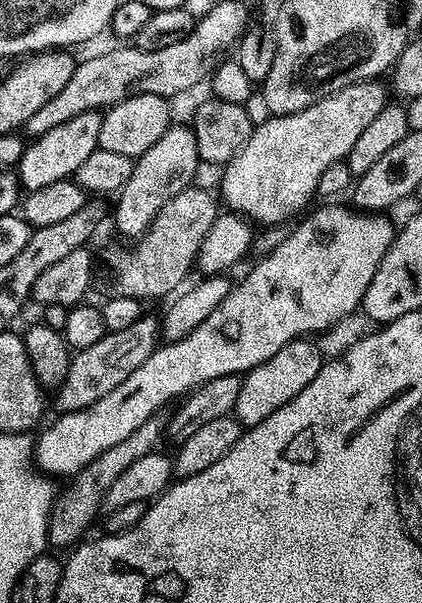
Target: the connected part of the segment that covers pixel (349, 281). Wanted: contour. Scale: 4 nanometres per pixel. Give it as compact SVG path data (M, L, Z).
M341 203L322 204L325 206L315 210L310 217L302 216L292 226L289 237L279 243L279 247L271 250L266 257L252 262L253 270L238 285L236 282L230 288L227 299L223 299L223 303L219 303L219 307L215 307L215 311L211 311L211 315L207 315L207 319L203 319L203 323L199 323L191 335L154 349L153 354L140 367L135 367L135 371L131 371L131 375L127 375L127 379L123 379L115 391L103 395L99 403L83 407L83 411L61 413L49 426L46 424L35 437L33 459L37 468L53 479L72 478L73 474L83 471L91 459L103 455L107 447L115 447L115 443L127 439L135 427L147 423L151 415L169 407L165 405L172 406L178 399L192 394L194 389L211 379L232 373L244 375L259 367L259 363L271 359L271 355L287 347L287 343L313 335L309 333L321 333L339 324L344 317L358 312L367 287L371 287L371 279L375 279L375 271L383 255L387 255L387 247L391 247L395 225L385 218L388 216L344 209L337 204Z

